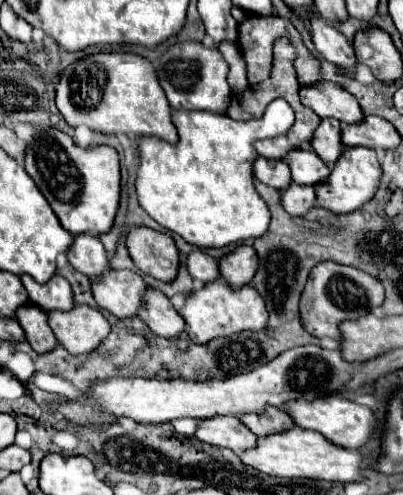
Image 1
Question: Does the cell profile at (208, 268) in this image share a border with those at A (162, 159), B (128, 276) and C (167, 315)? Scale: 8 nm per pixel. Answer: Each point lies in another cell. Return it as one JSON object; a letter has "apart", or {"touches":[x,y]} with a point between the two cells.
{"A":{"touches":[200,248]},"B":"apart","C":"apart"}

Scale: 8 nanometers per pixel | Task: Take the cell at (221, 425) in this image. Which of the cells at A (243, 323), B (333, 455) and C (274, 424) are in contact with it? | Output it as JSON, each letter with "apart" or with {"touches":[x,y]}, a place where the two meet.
{"A":"apart","B":{"touches":[249,447]},"C":{"touches":[247,427]}}

